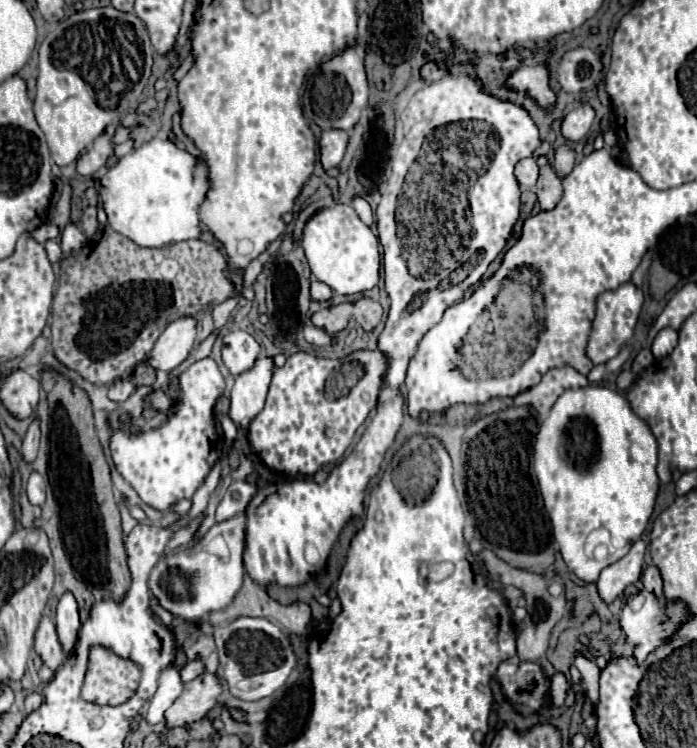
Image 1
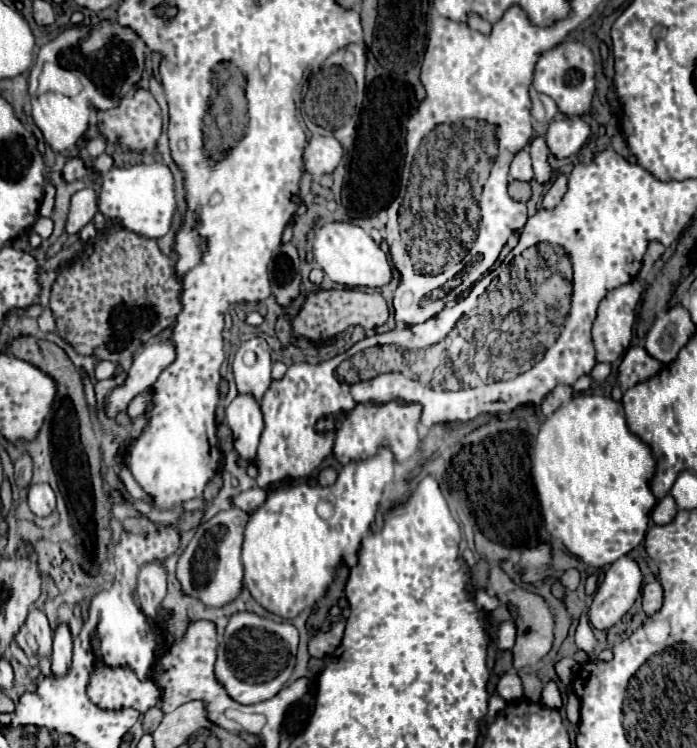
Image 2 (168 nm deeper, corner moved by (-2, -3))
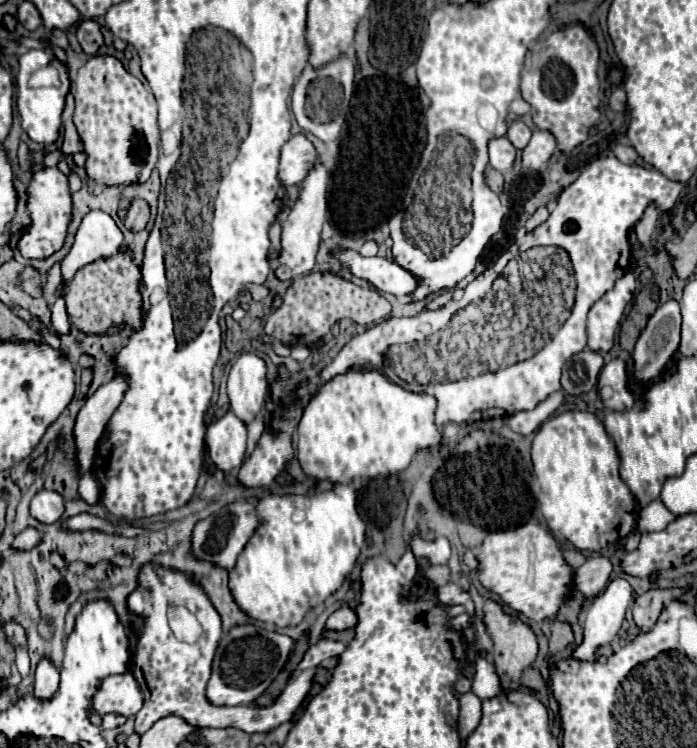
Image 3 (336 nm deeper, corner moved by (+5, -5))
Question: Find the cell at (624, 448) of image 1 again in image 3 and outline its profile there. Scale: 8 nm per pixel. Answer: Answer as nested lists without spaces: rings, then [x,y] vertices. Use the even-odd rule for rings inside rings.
[[[566,411],[542,423],[532,443],[532,463],[542,487],[542,515],[554,533],[560,533],[582,551],[600,551],[610,543],[624,541],[636,525],[636,503],[618,475],[618,453],[604,425],[588,411]]]

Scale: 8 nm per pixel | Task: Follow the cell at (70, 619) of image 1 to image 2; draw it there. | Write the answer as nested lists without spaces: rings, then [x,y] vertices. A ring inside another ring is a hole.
[[[59,623],[53,635],[53,655],[51,655],[51,671],[53,675],[65,675],[71,665],[73,655],[73,637],[67,623]]]

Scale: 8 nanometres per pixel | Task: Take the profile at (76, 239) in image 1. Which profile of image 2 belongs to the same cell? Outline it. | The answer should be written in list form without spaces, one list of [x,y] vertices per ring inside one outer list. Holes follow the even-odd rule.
[[[91,187],[77,191],[71,197],[71,207],[69,207],[65,231],[69,235],[79,233],[95,217],[95,213],[97,213],[97,193]]]

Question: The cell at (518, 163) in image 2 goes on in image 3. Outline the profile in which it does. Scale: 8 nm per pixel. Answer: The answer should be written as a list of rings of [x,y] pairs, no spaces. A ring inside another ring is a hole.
[[[496,137],[488,141],[488,163],[490,167],[494,167],[496,171],[504,173],[512,167],[514,159],[516,159],[516,149],[512,147],[512,143],[508,143],[506,137]]]

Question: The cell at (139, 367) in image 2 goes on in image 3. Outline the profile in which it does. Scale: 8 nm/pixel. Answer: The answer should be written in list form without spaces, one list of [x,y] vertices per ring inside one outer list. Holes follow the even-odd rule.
[[[114,375],[106,383],[102,383],[98,391],[92,397],[88,397],[84,407],[80,409],[74,425],[74,443],[80,473],[86,473],[90,469],[94,449],[102,439],[106,423],[120,405],[120,399],[126,393],[126,389],[126,379],[122,375]]]

